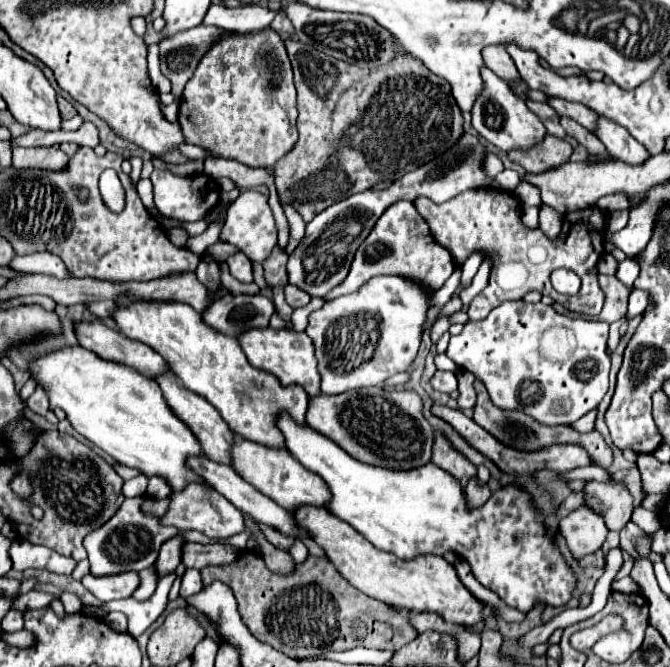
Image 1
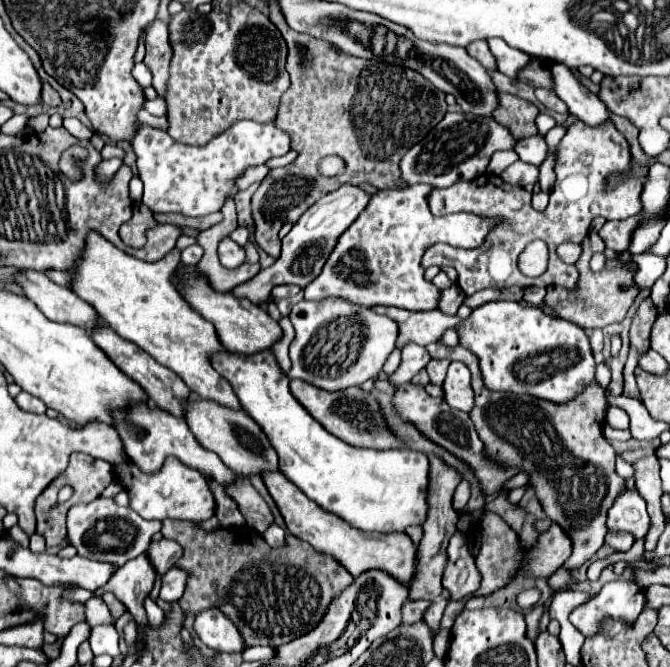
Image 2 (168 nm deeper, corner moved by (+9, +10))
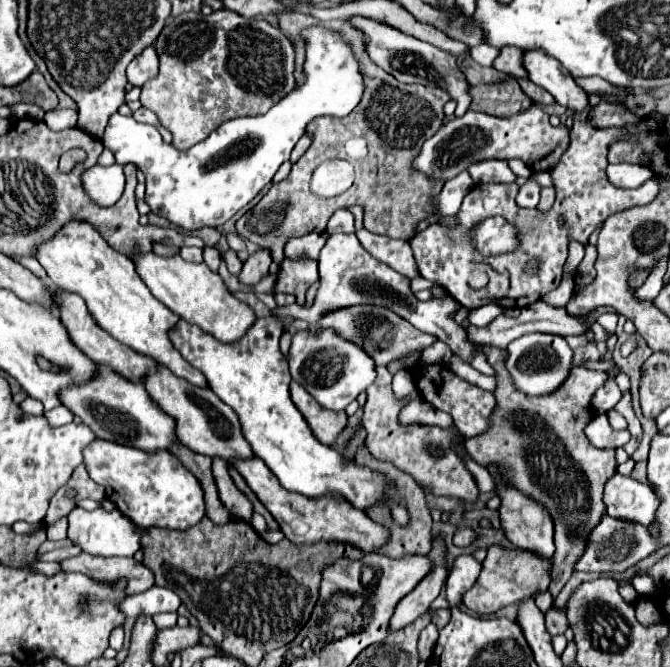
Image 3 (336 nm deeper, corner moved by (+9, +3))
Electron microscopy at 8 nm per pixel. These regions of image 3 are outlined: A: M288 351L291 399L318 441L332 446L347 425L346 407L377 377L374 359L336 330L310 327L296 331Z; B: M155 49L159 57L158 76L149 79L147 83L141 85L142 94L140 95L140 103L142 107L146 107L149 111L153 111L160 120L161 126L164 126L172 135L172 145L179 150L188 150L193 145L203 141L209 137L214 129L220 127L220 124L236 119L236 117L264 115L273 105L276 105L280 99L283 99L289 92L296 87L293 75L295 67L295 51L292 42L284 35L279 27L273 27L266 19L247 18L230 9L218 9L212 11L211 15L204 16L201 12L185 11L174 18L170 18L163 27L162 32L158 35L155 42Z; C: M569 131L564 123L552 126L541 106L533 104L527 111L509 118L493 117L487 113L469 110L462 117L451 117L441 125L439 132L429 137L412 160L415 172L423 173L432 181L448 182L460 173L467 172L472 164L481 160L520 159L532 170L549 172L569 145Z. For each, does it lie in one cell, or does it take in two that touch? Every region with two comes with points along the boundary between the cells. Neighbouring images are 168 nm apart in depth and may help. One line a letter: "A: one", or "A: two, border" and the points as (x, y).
A: two, border (291, 380), (295, 380), (322, 406), (332, 410), (343, 410)
B: one
C: one

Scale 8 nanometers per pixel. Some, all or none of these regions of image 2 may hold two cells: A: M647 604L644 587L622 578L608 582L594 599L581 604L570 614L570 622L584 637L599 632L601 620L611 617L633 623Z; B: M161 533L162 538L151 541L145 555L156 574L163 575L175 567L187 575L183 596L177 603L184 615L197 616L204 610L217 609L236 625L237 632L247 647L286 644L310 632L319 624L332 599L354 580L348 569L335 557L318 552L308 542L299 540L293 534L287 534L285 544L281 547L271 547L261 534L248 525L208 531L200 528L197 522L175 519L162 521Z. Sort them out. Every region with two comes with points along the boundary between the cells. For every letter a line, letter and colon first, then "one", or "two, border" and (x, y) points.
A: one
B: two, border (162, 537), (172, 539), (180, 547), (180, 556), (173, 564), (174, 566)

